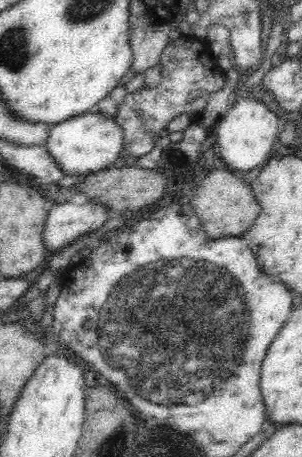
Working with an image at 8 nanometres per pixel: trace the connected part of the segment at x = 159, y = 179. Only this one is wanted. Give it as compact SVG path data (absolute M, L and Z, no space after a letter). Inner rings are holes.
M139 165L109 167L83 178L77 187L79 187L79 191L83 191L87 195L88 199L106 205L113 215L117 215L123 212L133 213L133 211L157 201L159 197L163 197L167 179L157 167L150 169L141 168Z

